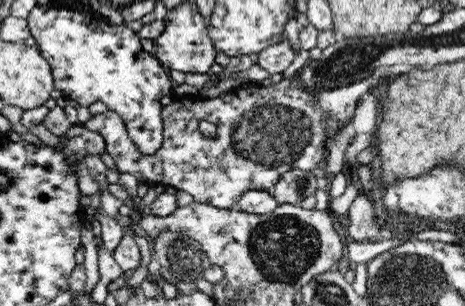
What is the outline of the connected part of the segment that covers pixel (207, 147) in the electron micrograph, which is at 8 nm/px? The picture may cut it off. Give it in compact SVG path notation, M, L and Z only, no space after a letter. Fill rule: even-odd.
M387 73L383 78L379 80L375 80L373 77L369 77L368 79L362 80L358 83L350 84L346 87L339 88L330 88L329 90L325 90L325 88L319 90L307 90L307 88L303 88L301 84L297 84L295 79L284 79L280 83L272 83L269 87L262 87L258 84L249 83L247 87L241 86L237 87L230 92L223 93L223 95L219 95L219 97L215 97L215 99L205 99L199 96L193 95L185 98L175 98L171 105L162 107L162 123L163 123L163 143L159 149L156 149L156 152L153 155L143 154L141 150L137 149L137 146L133 143L133 140L129 136L126 127L123 125L121 119L119 119L116 111L111 109L101 113L101 115L93 115L90 117L89 121L85 123L84 127L89 131L96 131L101 134L101 137L105 140L105 149L106 152L111 155L111 157L115 161L116 169L120 173L127 172L131 173L146 184L154 185L154 184L162 184L165 187L175 188L176 190L180 190L186 193L189 193L194 198L194 202L196 203L205 203L211 205L213 207L218 207L221 209L229 209L233 207L233 205L239 202L239 199L249 191L259 190L259 191L268 191L269 188L273 188L275 183L279 181L281 174L285 173L287 170L292 169L300 169L305 171L310 171L315 167L322 166L324 163L324 158L327 156L328 150L325 149L326 139L331 137L336 137L340 131L347 125L347 123L353 121L353 117L355 117L355 109L361 97L368 92L368 90L373 90L377 88L380 84L389 83L393 81L393 79L397 79L399 75L392 75ZM201 121L208 121L215 126L217 126L216 136L213 138L204 137L198 129L198 124Z

